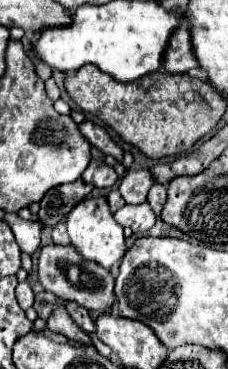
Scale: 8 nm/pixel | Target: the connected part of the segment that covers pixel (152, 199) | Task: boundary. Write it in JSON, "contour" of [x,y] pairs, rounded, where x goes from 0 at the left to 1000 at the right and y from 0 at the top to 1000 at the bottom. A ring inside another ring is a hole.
{"contour":[[[680,496],[662,512],[654,512],[654,528],[645,528],[645,550],[662,556],[671,577],[697,583],[715,556],[724,556],[724,539],[732,539],[732,501],[706,501],[706,496]]]}

